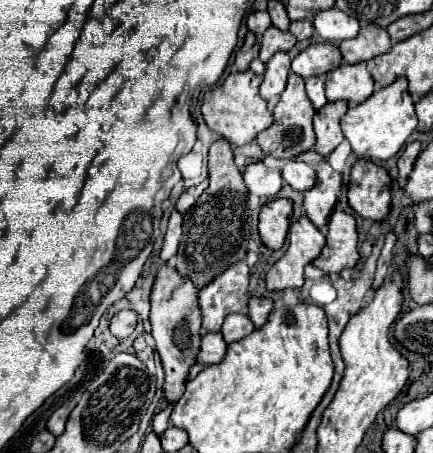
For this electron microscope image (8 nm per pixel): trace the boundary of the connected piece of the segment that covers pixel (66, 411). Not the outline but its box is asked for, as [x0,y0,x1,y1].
[46,400,76,436]

